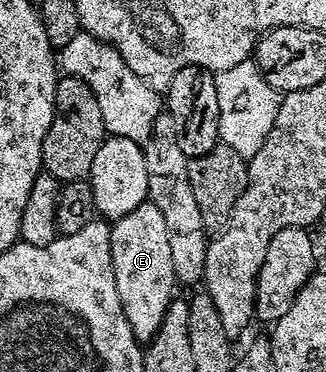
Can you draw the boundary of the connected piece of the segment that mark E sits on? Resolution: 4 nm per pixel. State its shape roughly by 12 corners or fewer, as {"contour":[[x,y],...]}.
{"contour":[[154,202],[111,225],[122,315],[149,343],[175,297]]}

